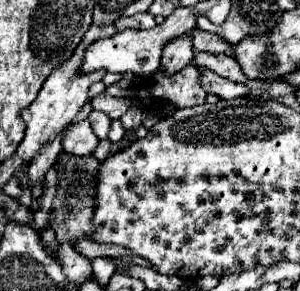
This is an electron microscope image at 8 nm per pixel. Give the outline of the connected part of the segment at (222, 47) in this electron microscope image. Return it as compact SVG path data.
M191 29L189 31L189 37L191 37L191 43L193 43L193 51L205 51L205 53L223 53L223 55L229 55L229 57L235 57L233 55L233 45L229 41L225 41L223 37L219 35L213 35L213 33L205 33L201 29Z

